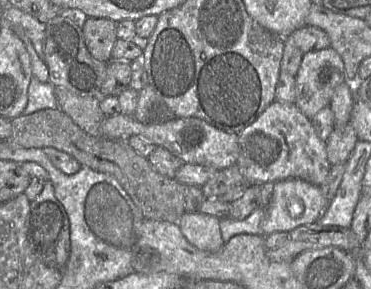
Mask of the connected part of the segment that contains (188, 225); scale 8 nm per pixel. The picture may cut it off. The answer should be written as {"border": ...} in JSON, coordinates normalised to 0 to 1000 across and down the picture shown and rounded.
{"border":[[[499,734],[477,768],[499,824],[526,855],[588,869],[606,841],[598,824],[593,758],[536,734]]]}

